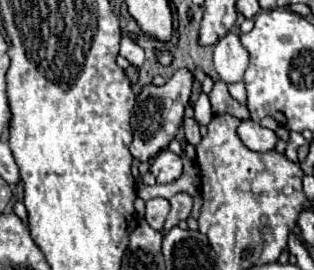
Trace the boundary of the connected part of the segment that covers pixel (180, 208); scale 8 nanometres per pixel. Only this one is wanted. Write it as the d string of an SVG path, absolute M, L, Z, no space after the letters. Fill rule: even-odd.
M177 193L169 200L170 211L167 215L167 221L163 225L163 231L161 233L167 233L171 231L179 221L185 221L189 215L191 215L191 207L193 207L193 201L187 193Z

